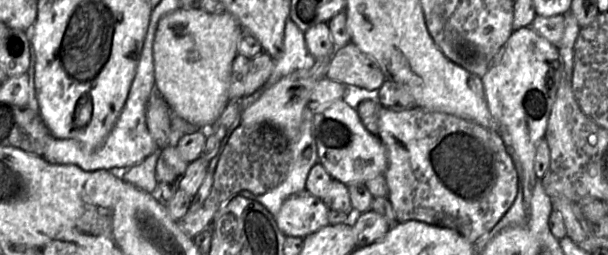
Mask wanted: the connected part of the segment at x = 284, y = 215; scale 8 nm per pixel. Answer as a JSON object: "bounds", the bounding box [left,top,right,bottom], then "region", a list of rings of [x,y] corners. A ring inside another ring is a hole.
{"bounds":[274,190,330,238],"region":[[[304,190],[288,197],[274,217],[285,236],[305,238],[330,224],[328,212],[323,200]]]}

